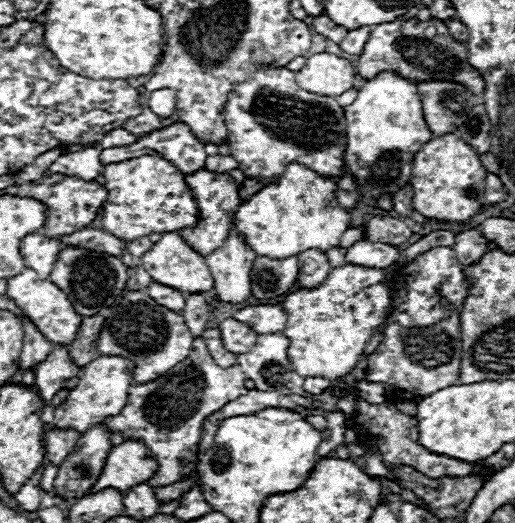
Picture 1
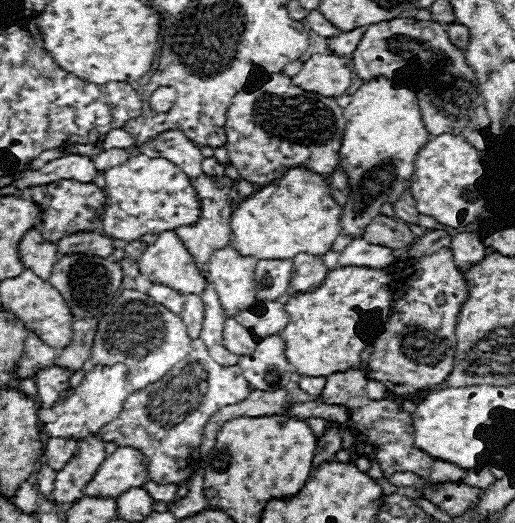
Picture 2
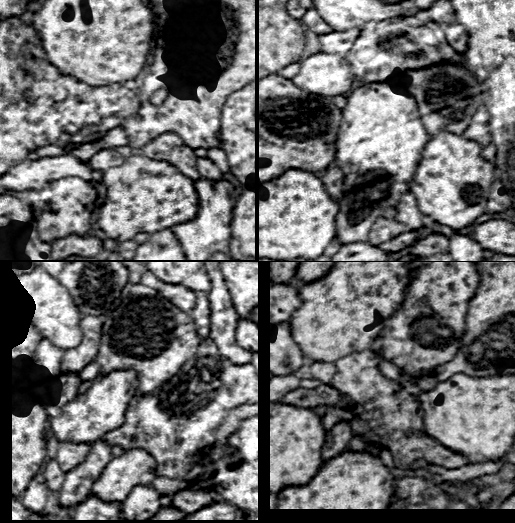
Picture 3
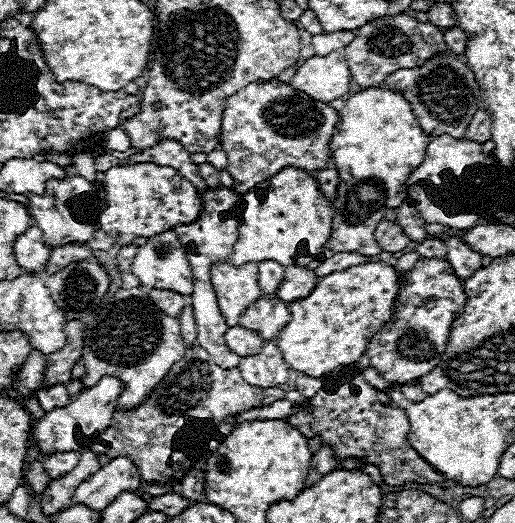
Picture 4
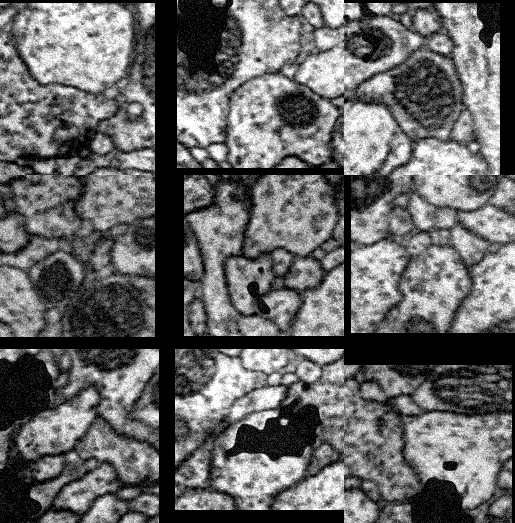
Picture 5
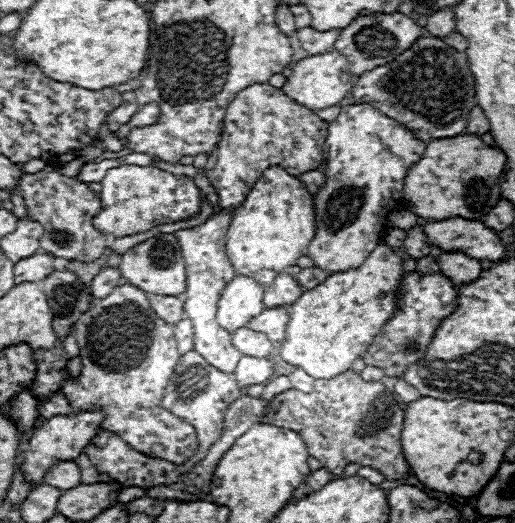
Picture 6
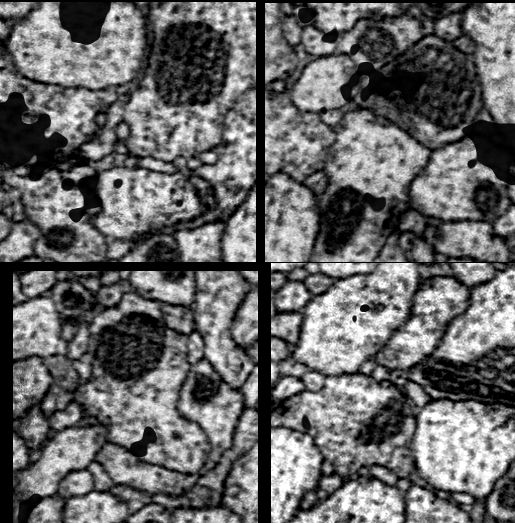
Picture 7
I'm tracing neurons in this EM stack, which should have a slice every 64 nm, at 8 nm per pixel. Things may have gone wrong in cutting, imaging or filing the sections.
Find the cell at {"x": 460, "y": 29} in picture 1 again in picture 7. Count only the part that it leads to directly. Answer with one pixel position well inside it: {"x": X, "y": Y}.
{"x": 465, "y": 45}

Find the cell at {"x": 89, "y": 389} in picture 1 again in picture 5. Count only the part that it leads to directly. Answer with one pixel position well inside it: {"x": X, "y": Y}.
{"x": 53, "y": 432}

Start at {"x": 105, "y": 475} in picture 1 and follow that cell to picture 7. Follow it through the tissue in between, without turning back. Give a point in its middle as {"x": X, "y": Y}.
{"x": 87, "y": 516}

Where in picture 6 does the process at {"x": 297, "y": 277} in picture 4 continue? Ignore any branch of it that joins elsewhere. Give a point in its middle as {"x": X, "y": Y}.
{"x": 285, "y": 291}

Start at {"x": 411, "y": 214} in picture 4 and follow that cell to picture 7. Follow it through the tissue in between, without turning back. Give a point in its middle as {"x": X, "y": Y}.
{"x": 423, "y": 255}

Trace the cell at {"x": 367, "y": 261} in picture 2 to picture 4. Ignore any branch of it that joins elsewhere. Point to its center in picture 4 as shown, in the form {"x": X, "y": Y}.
{"x": 339, "y": 261}

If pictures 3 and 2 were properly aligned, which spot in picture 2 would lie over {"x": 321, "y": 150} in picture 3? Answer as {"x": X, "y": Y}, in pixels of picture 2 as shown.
{"x": 320, "y": 151}

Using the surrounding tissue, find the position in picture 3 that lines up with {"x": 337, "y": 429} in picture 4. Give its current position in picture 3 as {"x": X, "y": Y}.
{"x": 349, "y": 414}

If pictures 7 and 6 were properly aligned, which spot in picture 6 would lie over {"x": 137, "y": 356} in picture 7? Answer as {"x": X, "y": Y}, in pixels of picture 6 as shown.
{"x": 125, "y": 347}

